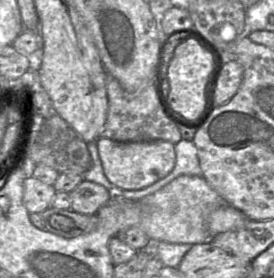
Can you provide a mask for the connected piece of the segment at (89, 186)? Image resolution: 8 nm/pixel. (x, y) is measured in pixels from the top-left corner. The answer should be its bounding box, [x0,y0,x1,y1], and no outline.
[69,180,111,215]

